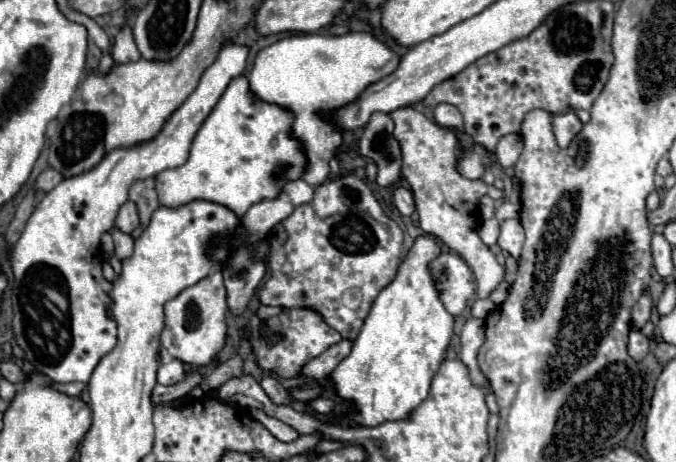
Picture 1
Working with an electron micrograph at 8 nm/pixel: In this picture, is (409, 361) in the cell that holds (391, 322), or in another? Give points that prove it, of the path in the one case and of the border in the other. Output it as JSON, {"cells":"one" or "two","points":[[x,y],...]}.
{"cells":"one","points":[[408,351]]}

